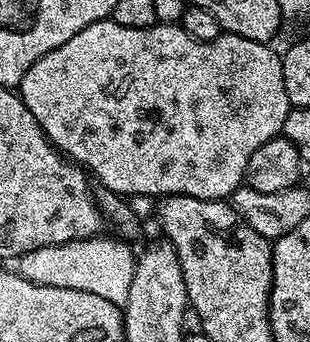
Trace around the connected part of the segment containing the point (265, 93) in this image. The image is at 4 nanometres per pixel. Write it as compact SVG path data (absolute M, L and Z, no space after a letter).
M105 20L82 28L82 32L78 32L78 36L70 36L70 40L66 40L66 44L58 44L58 48L54 48L54 52L46 52L46 56L42 56L42 60L34 63L30 72L26 72L26 76L22 76L18 93L20 99L26 104L26 108L30 108L34 120L38 120L38 124L49 142L73 163L83 167L99 185L113 190L115 194L125 196L185 194L211 202L228 200L245 181L250 156L254 156L254 152L258 152L258 148L262 148L262 144L266 144L266 140L281 137L286 124L286 116L290 109L286 96L286 80L282 80L281 55L275 54L271 50L272 48L271 45L246 40L242 36L227 32L220 33L218 40L195 42L179 24L126 28L117 22Z

